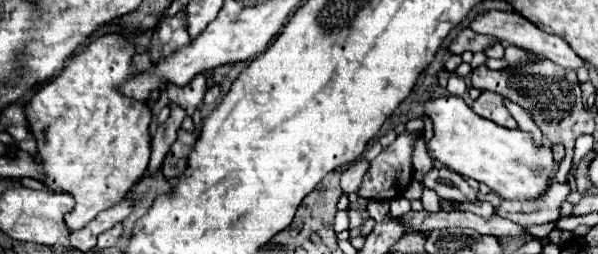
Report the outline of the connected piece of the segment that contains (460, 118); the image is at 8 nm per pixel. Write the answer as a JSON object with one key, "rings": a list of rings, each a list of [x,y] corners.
{"rings":[[[454,95],[426,101],[422,115],[432,119],[432,127],[434,127],[434,135],[428,141],[428,155],[440,161],[444,167],[460,173],[462,177],[486,183],[502,199],[534,199],[534,197],[540,197],[550,185],[548,175],[554,167],[552,151],[548,147],[534,147],[530,133],[524,133],[520,129],[504,129],[488,119],[482,119],[464,103],[462,97],[454,97]]]}

